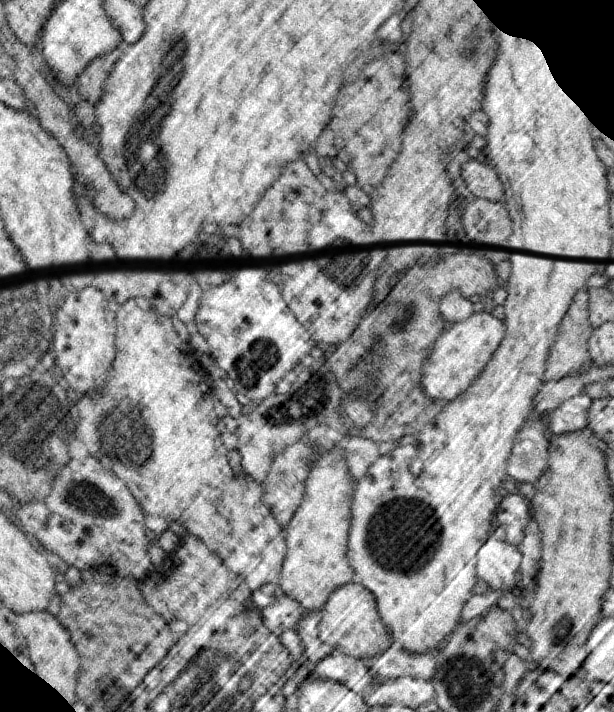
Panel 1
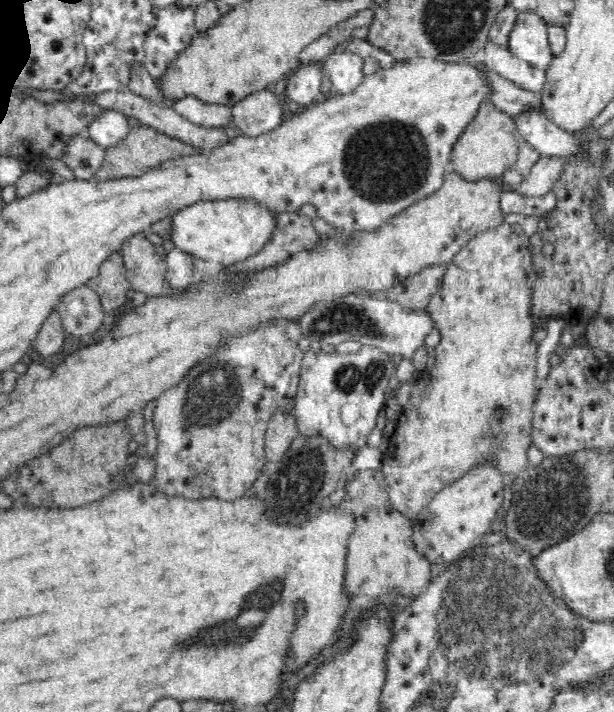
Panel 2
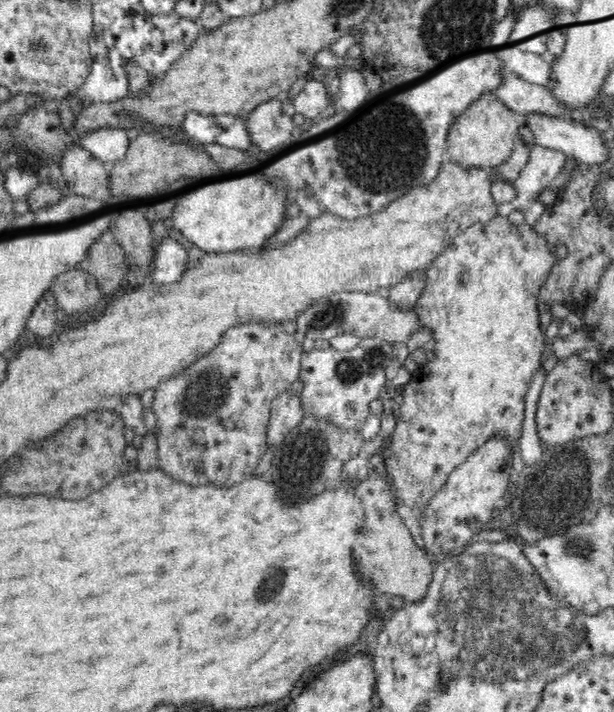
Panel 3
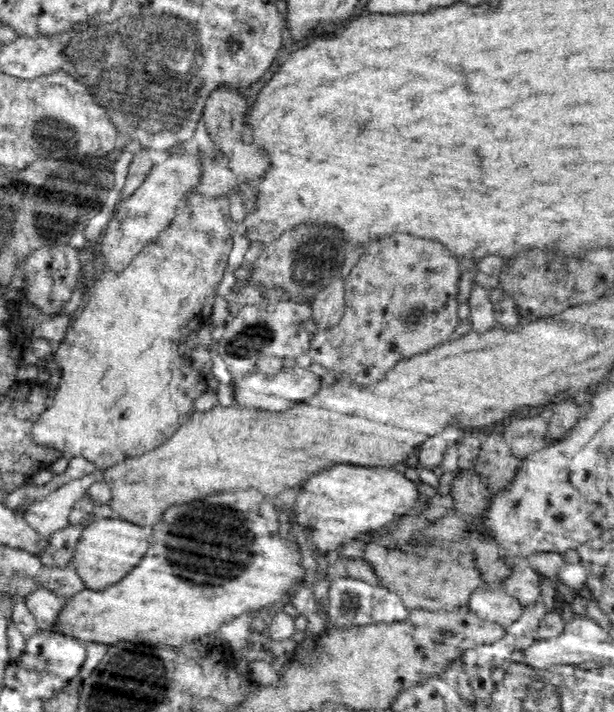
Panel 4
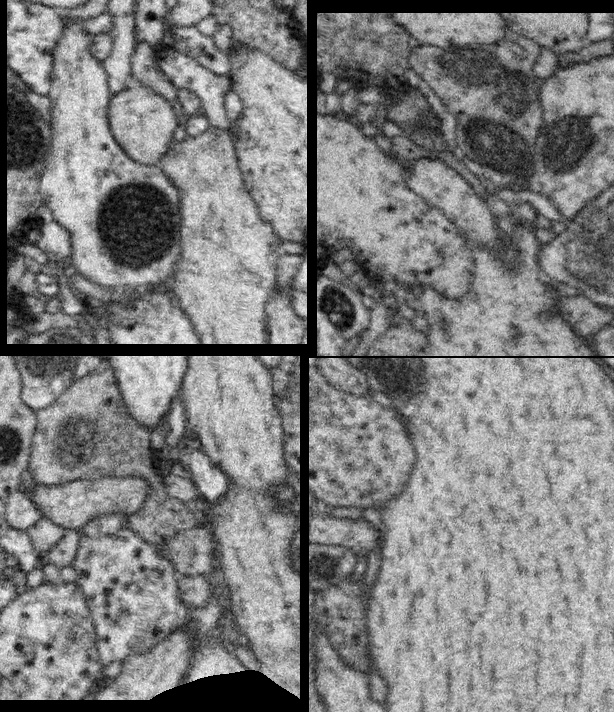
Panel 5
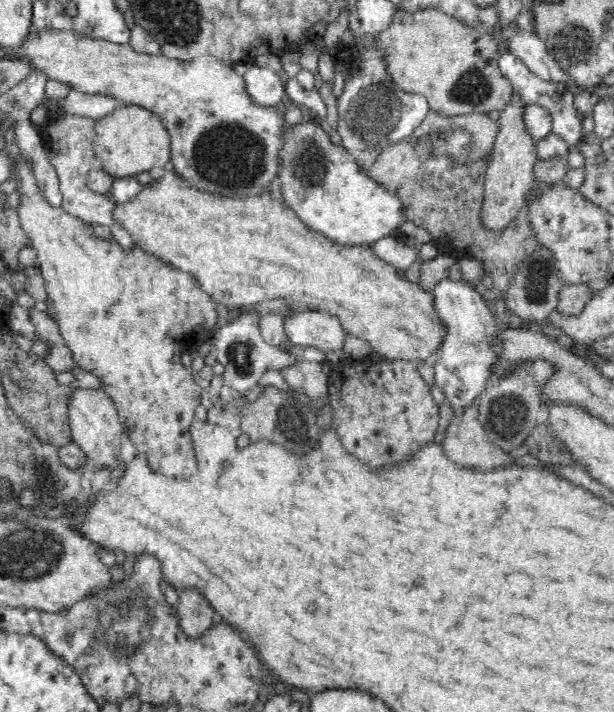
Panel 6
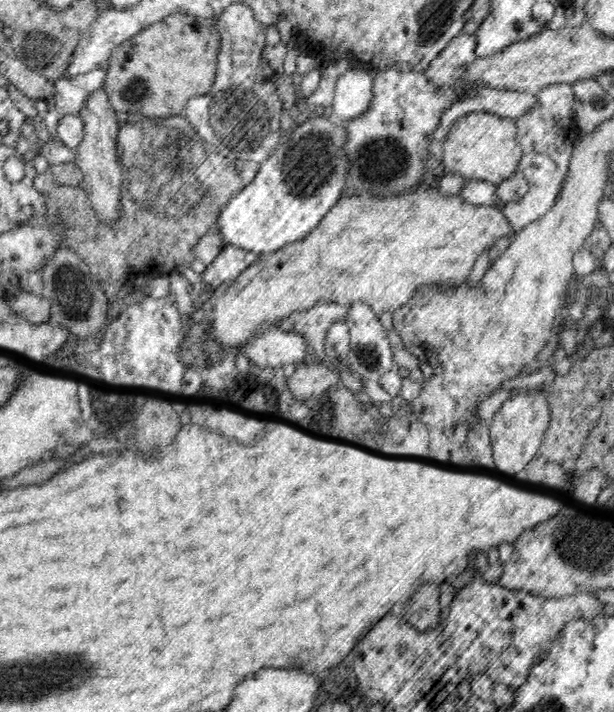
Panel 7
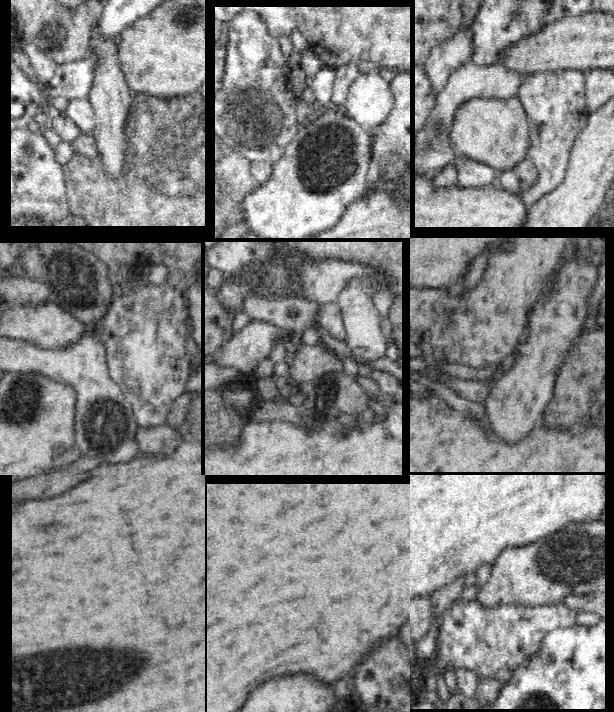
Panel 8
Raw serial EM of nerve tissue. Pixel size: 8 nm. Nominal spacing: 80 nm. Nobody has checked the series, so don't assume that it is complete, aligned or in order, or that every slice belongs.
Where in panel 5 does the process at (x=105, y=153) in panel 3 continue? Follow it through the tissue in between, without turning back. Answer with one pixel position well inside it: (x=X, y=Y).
(x=22, y=513)

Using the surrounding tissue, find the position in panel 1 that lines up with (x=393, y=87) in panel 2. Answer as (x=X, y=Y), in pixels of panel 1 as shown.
(x=457, y=589)

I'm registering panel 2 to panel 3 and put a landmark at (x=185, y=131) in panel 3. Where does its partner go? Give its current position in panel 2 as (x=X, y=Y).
(x=181, y=117)

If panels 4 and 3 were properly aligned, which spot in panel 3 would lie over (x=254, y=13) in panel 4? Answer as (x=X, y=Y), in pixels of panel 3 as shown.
(x=394, y=689)

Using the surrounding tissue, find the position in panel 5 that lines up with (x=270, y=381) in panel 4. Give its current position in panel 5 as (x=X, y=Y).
(x=293, y=304)

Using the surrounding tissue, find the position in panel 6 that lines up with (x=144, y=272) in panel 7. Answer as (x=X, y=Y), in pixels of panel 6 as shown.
(x=465, y=257)

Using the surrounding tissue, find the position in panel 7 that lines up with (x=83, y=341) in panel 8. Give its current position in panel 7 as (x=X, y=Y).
(x=82, y=354)

